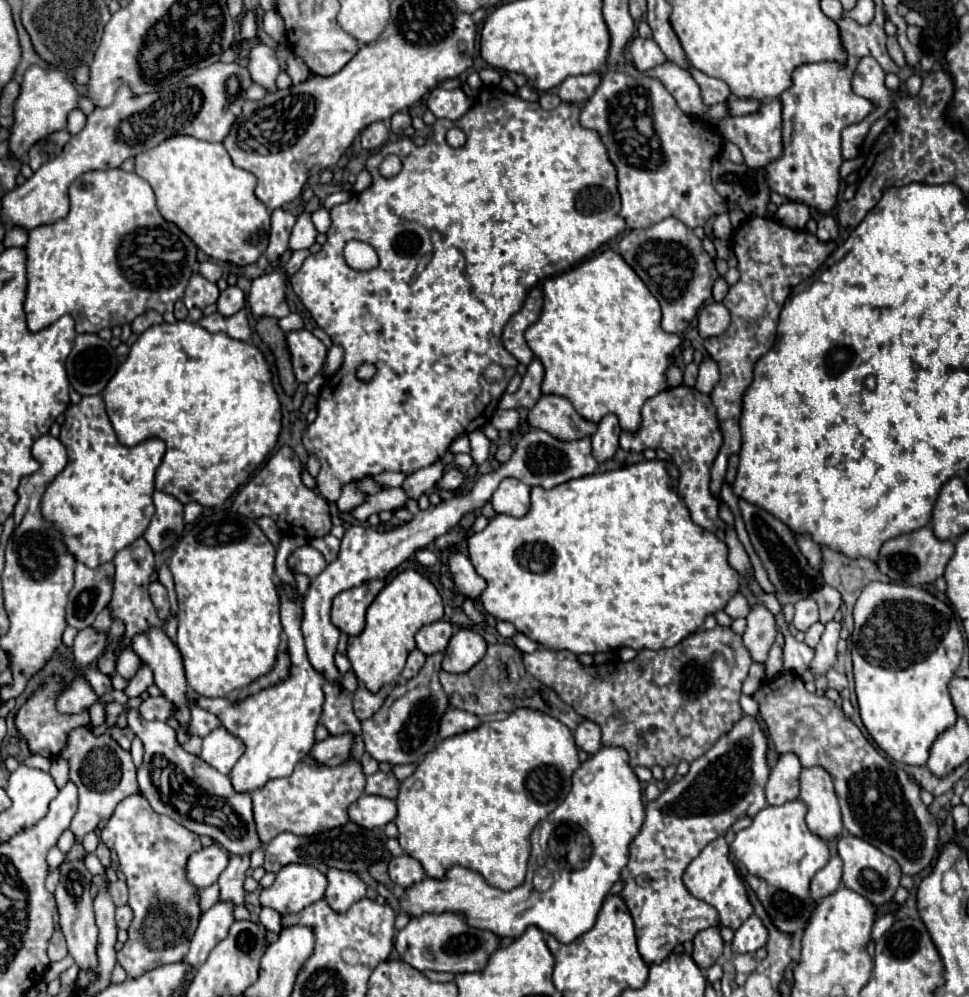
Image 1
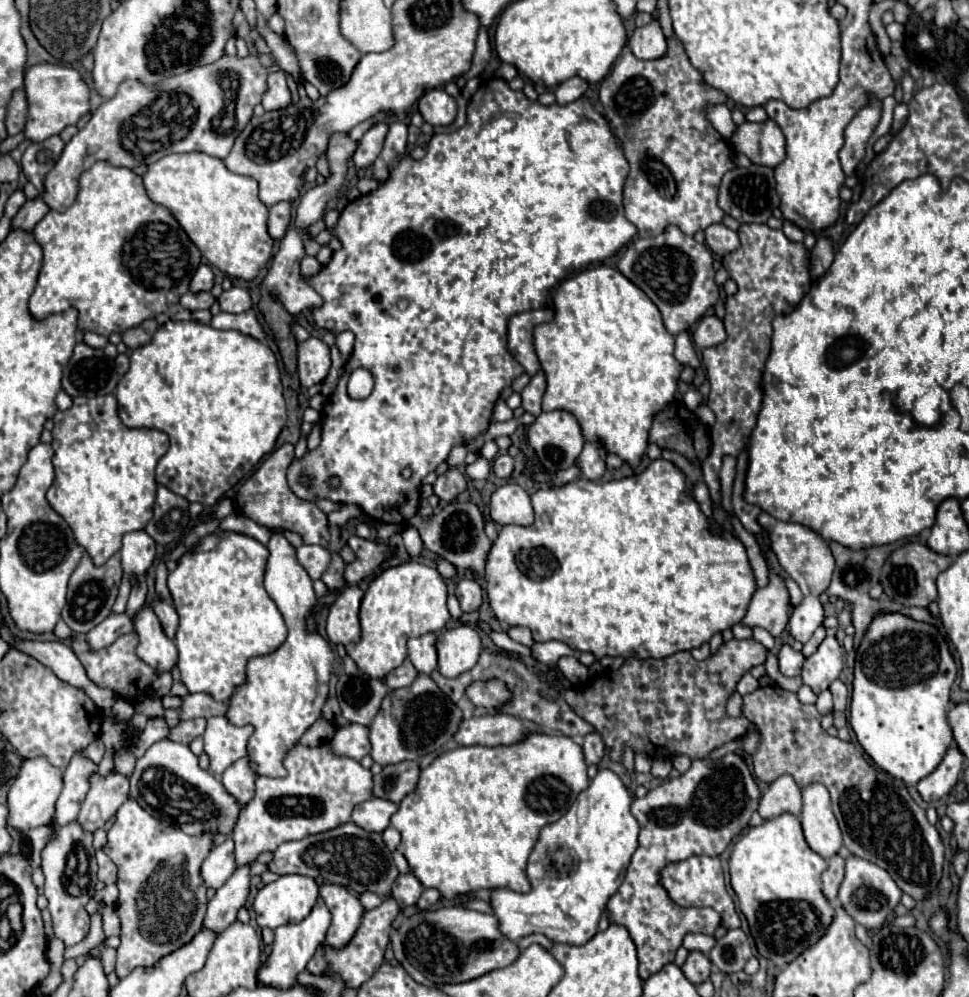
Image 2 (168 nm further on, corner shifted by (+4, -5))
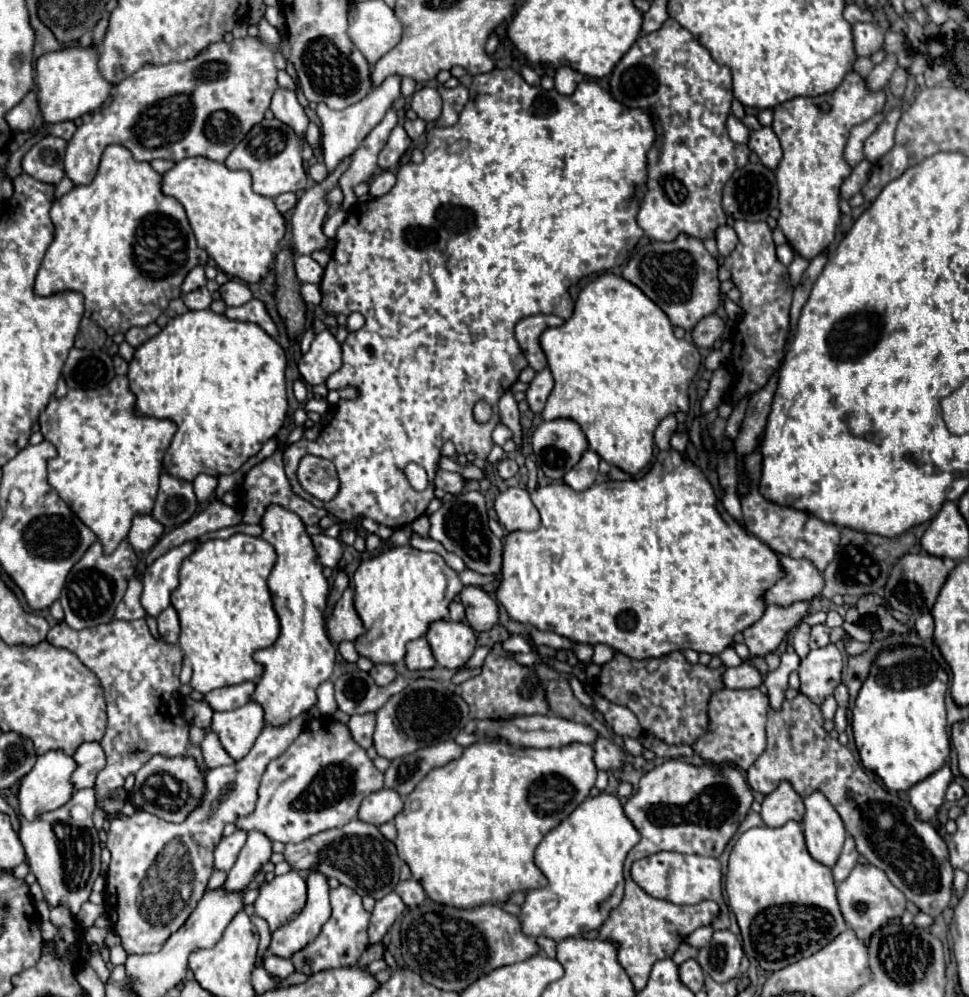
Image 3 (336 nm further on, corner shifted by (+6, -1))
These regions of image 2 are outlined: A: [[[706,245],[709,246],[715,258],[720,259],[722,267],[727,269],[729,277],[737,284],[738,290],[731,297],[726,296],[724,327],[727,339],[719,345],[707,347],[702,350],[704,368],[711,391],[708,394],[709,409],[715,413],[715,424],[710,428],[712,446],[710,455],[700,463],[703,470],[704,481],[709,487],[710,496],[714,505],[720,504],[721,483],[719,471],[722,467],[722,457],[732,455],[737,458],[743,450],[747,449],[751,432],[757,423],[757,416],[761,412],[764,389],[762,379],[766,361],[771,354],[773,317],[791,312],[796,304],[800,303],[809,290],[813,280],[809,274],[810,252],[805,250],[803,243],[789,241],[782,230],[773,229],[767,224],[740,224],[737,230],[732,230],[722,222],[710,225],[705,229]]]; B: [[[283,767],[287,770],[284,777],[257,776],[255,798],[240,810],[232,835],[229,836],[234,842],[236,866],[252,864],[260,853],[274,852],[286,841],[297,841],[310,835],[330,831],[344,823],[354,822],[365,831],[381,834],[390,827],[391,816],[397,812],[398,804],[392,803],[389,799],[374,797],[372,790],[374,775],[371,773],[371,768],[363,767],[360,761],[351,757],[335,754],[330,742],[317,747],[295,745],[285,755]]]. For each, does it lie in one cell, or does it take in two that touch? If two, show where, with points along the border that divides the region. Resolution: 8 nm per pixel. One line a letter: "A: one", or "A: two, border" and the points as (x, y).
A: two, border (736, 230), (735, 232), (739, 239), (738, 247), (727, 252), (720, 259)
B: two, border (374, 798), (364, 800), (351, 811), (352, 821)

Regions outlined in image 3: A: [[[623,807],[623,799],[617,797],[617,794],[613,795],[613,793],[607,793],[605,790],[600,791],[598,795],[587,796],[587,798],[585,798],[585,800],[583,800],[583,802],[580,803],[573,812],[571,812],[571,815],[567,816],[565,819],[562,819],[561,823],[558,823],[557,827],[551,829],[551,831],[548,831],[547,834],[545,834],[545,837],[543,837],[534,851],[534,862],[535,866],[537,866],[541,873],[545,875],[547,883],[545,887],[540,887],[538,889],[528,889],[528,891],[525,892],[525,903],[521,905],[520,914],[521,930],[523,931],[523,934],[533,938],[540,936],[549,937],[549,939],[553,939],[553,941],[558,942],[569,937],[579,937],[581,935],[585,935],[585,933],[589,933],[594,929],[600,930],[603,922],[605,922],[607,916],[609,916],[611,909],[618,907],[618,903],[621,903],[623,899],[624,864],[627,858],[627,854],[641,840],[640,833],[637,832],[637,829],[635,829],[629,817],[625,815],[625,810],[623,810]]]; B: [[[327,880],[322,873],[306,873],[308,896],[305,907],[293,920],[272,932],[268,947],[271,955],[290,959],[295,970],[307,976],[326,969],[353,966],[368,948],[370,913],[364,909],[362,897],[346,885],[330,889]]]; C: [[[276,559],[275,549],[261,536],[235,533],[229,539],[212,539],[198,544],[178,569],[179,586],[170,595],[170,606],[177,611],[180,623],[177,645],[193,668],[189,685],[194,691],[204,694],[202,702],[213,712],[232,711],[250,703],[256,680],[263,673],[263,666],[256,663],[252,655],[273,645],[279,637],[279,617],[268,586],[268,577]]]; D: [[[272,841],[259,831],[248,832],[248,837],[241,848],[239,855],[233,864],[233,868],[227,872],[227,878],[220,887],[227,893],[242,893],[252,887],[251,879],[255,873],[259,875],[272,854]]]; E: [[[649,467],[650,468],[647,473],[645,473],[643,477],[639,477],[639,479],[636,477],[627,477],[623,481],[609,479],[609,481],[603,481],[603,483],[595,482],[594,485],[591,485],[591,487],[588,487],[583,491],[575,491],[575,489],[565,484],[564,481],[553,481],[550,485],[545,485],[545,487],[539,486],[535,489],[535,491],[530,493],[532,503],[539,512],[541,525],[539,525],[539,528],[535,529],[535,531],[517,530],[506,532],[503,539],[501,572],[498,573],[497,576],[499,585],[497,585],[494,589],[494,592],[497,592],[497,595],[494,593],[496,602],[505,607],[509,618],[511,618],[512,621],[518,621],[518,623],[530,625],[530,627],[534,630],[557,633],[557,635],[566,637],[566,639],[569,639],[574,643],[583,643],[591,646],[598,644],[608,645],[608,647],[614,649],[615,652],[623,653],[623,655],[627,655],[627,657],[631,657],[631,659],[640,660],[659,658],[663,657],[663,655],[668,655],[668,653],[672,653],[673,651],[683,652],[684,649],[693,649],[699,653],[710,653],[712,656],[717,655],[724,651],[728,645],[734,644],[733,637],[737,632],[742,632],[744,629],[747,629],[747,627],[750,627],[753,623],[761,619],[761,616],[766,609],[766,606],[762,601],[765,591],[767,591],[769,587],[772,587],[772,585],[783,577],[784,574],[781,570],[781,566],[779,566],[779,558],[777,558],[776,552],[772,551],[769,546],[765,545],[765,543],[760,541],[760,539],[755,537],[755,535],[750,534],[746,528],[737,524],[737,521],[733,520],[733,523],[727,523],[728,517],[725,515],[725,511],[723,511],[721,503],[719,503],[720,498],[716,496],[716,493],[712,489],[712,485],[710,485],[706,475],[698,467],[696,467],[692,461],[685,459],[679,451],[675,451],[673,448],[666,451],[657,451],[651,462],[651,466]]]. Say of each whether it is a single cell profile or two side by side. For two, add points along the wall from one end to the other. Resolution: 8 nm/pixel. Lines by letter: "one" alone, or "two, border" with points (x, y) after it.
A: one
B: two, border (330, 889), (330, 916), (322, 925), (316, 937), (290, 959)
C: two, border (255, 682), (249, 680), (238, 684), (221, 686), (213, 688), (204, 694)
D: one
E: one

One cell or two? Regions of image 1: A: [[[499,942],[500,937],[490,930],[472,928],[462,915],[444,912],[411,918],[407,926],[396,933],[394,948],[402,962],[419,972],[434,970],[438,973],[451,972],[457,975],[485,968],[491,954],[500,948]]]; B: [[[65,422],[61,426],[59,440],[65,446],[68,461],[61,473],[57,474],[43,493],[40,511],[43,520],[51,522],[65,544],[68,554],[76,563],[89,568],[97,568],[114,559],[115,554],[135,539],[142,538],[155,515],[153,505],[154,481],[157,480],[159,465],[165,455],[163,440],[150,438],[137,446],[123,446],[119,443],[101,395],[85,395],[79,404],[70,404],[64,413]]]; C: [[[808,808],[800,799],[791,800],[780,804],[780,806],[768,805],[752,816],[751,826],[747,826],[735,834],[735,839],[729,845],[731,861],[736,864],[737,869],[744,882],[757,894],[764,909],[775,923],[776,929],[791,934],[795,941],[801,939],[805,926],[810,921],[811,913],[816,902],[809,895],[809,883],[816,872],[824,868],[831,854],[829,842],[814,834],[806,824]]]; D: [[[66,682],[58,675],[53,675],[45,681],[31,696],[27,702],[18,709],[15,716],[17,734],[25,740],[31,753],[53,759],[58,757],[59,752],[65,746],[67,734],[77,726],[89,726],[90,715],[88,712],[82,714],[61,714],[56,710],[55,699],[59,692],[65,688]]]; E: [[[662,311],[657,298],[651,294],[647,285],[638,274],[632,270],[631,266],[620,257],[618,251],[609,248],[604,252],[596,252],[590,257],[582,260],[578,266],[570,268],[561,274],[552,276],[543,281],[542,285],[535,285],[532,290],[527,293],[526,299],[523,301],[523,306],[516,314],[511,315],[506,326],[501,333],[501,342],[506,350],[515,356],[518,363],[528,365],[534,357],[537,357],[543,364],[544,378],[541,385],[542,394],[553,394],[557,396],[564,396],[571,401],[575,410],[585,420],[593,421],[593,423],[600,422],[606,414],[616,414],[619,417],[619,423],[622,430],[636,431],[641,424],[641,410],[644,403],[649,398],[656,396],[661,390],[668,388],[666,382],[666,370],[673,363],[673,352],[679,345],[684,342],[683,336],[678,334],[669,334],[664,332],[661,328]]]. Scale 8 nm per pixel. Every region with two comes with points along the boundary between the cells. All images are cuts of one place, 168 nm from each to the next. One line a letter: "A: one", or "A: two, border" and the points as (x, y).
A: one
B: one
C: one
D: one
E: two, border (541, 286), (542, 306), (540, 314), (523, 334), (534, 356)

